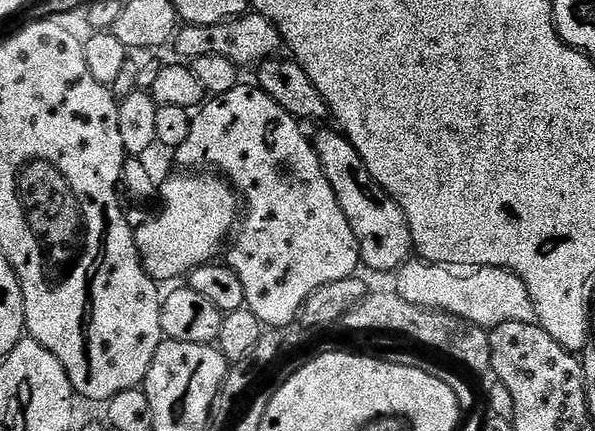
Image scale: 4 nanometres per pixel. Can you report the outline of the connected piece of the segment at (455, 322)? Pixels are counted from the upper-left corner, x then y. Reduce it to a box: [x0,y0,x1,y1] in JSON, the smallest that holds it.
[341,293,496,384]

